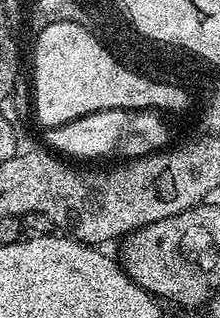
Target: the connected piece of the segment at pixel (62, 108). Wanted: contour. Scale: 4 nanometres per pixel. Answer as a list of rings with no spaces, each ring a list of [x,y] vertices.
[[[55,23],[51,29],[44,30],[38,41],[38,54],[34,56],[34,73],[39,81],[38,111],[34,117],[42,127],[66,124],[70,120],[105,109],[152,111],[152,99],[168,97],[168,93],[150,91],[150,87],[156,85],[150,85],[148,79],[139,79],[132,76],[132,71],[118,69],[115,61],[110,61],[110,56],[102,53],[101,47],[94,45],[94,37],[89,37],[74,23]]]

